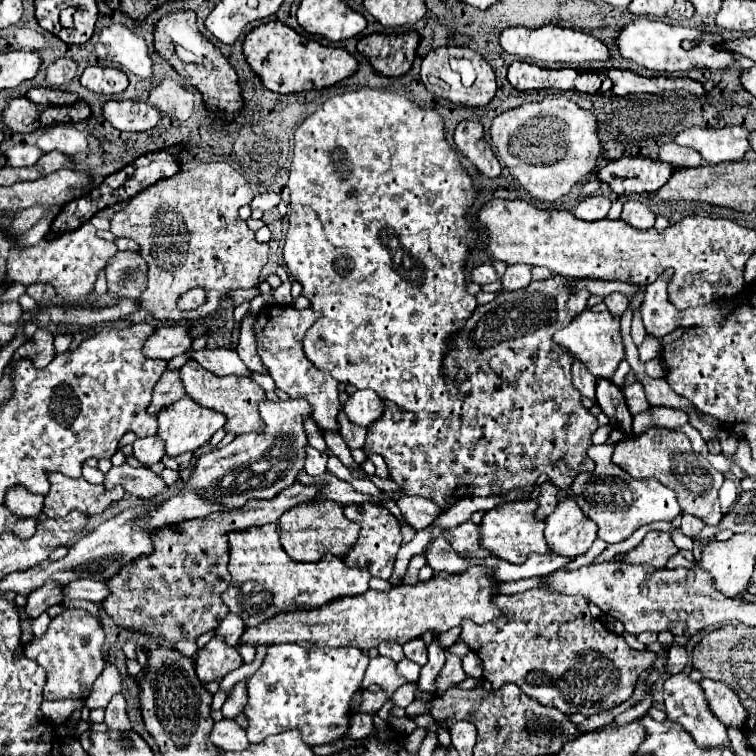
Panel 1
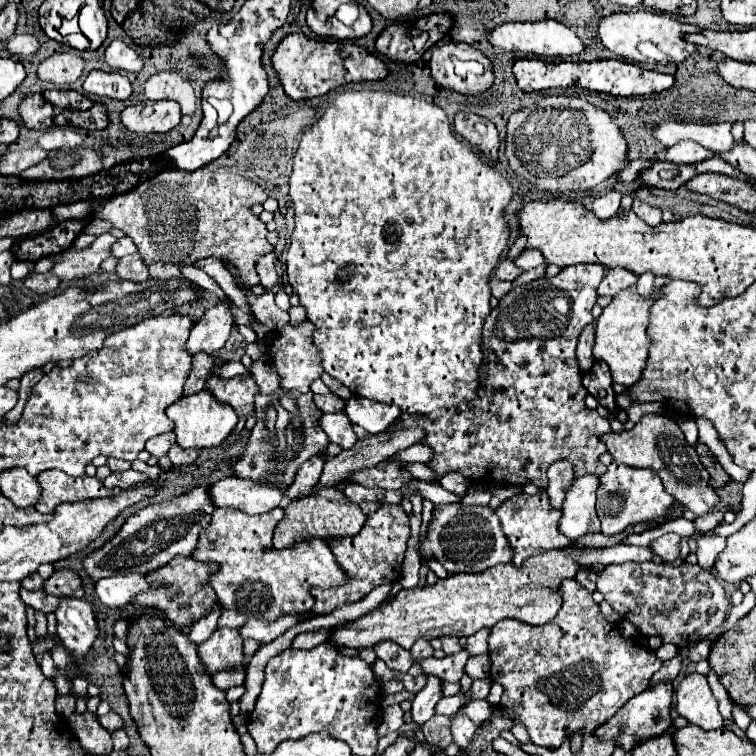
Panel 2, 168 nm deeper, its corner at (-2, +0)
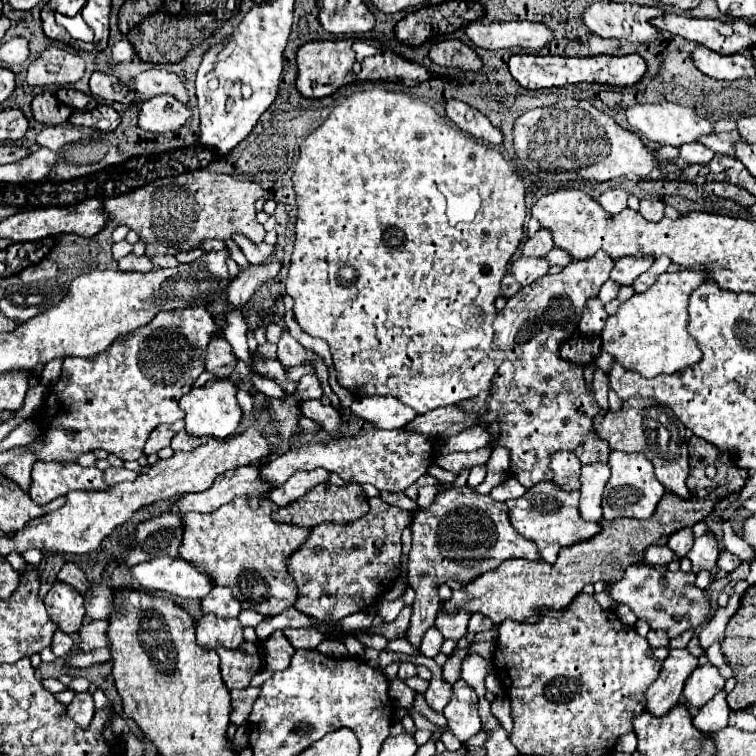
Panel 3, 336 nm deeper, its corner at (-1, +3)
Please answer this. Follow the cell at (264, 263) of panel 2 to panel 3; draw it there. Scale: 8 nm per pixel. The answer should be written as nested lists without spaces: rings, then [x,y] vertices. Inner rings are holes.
[[[234,233],[232,239],[236,241],[236,245],[240,247],[240,251],[246,255],[246,259],[252,263],[252,265],[258,265],[262,261],[266,261],[266,257],[270,253],[274,253],[274,245],[268,245],[268,243],[252,243],[248,241],[242,233]]]

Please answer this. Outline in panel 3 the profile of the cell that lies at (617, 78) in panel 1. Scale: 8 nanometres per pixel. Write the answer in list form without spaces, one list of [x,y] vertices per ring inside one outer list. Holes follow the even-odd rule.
[[[512,55],[510,57],[510,73],[512,77],[529,90],[562,87],[570,83],[602,83],[602,85],[618,85],[630,87],[638,83],[646,73],[646,63],[640,55],[626,57],[610,57],[610,55],[594,55],[594,57],[556,57],[556,55]]]

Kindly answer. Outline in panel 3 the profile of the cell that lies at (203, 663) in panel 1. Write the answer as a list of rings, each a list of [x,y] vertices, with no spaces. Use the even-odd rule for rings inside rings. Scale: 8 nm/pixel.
[[[212,613],[204,615],[198,621],[196,637],[198,637],[198,645],[210,647],[210,649],[216,649],[216,647],[236,649],[244,641],[242,625],[238,619],[222,619]]]

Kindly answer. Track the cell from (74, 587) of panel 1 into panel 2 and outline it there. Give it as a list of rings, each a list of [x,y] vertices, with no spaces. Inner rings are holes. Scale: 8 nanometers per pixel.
[[[115,574],[97,582],[95,592],[101,604],[111,608],[125,606],[135,594],[145,592],[151,584],[145,582],[141,574]]]

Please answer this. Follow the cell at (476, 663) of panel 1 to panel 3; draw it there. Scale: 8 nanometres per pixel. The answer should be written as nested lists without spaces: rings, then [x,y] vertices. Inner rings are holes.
[[[456,681],[452,685],[452,701],[444,709],[444,717],[450,725],[450,731],[460,739],[466,741],[482,729],[480,715],[478,715],[478,695],[466,681]]]

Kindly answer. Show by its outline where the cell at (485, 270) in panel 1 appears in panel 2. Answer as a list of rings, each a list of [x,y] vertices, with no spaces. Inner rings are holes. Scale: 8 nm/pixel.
[[[507,260],[499,262],[499,266],[493,270],[493,276],[495,276],[495,278],[499,278],[499,280],[509,280],[509,282],[515,280],[519,274],[521,274],[519,268],[515,268],[515,264],[513,264],[513,262],[507,262]]]

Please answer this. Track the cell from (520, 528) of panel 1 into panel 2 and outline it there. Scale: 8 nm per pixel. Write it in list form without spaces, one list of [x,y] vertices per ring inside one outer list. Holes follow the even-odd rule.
[[[537,492],[533,496],[529,494],[517,494],[513,498],[509,498],[507,502],[503,502],[495,514],[501,520],[501,528],[505,532],[505,538],[509,540],[509,548],[511,548],[511,564],[523,564],[525,558],[533,556],[533,554],[541,554],[541,552],[549,552],[555,548],[563,548],[569,546],[571,542],[557,530],[557,522],[559,522],[559,510],[553,510],[549,506],[547,494],[545,492]]]

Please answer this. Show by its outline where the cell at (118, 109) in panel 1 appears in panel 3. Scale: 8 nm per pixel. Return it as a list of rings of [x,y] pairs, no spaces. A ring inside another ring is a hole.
[[[158,95],[142,103],[138,125],[144,131],[166,133],[166,131],[180,129],[190,117],[192,117],[192,111],[184,103],[180,103],[170,95]]]

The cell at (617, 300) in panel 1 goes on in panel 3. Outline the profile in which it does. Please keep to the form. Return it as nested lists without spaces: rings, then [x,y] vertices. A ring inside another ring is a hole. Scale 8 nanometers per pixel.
[[[652,255],[646,257],[622,257],[616,261],[612,269],[612,279],[622,285],[632,285],[636,277],[646,273],[656,259]]]

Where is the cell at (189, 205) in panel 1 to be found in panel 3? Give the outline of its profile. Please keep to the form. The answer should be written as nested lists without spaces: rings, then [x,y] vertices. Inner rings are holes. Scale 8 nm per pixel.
[[[206,169],[182,173],[176,177],[164,177],[158,181],[152,181],[132,193],[124,193],[118,197],[106,199],[106,213],[114,217],[112,223],[116,225],[128,225],[132,227],[142,241],[146,243],[146,255],[174,255],[178,251],[194,249],[202,243],[202,239],[230,239],[232,233],[244,233],[250,237],[250,241],[264,241],[264,227],[256,221],[256,199],[264,197],[264,189],[254,181],[240,181],[232,175],[222,173],[210,173]]]

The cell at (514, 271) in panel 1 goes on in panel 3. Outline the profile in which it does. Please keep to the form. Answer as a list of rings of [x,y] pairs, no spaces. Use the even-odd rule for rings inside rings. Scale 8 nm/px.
[[[540,229],[538,233],[534,233],[534,235],[524,243],[522,255],[530,255],[530,257],[544,257],[552,247],[554,247],[554,241],[552,241],[550,231],[548,231],[548,229]]]

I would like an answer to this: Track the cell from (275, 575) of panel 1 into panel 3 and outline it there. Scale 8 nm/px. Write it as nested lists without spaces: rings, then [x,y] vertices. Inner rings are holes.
[[[246,497],[222,505],[212,513],[180,513],[184,537],[180,545],[180,557],[202,565],[218,585],[232,589],[234,597],[242,603],[242,609],[254,609],[262,615],[278,615],[286,607],[294,605],[296,585],[286,573],[286,561],[302,541],[308,537],[306,527],[276,523],[272,513],[276,505],[270,499],[260,501],[258,509],[252,509]]]

